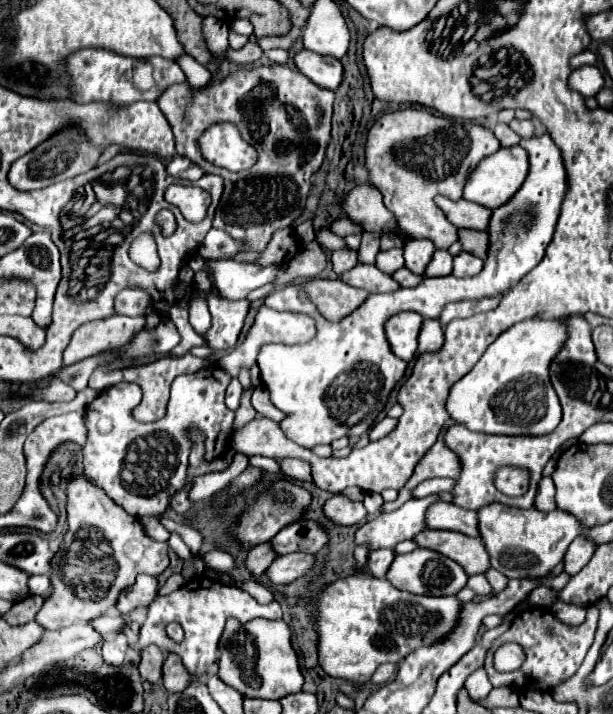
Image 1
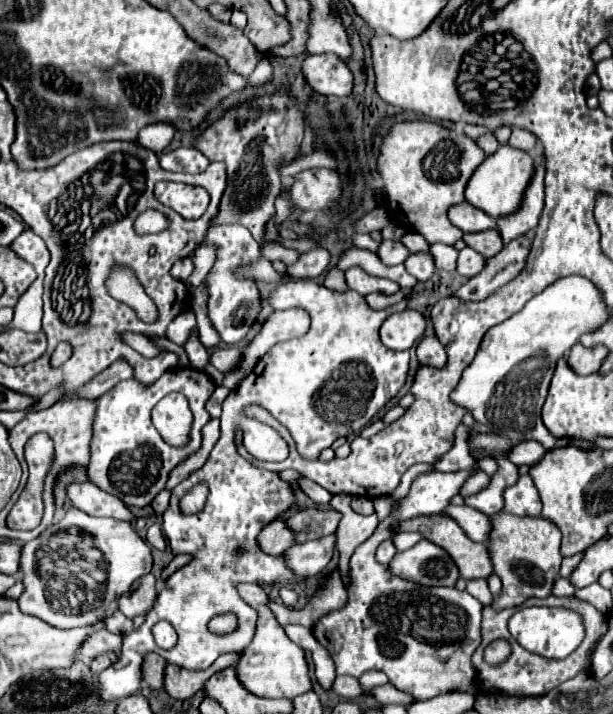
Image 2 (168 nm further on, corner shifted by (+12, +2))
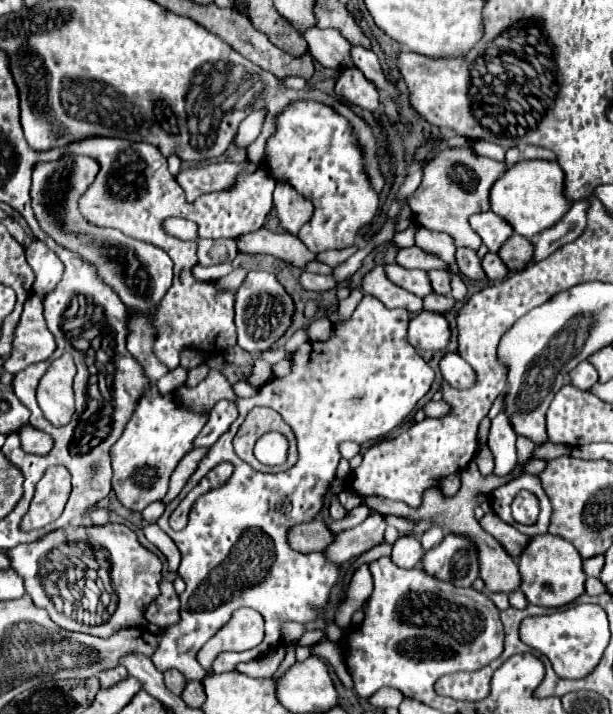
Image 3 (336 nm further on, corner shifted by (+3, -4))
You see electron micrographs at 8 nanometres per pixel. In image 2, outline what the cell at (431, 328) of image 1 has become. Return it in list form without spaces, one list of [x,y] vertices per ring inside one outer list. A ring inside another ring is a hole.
[[[436,336],[422,338],[420,344],[418,344],[416,354],[418,354],[420,364],[424,364],[424,366],[432,366],[432,368],[446,366],[448,356],[446,356],[446,350],[442,348],[442,344],[440,344],[440,340]]]

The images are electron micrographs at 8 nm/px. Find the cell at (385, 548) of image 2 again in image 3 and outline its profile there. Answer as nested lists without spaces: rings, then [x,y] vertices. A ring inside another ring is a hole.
[[[401,536],[401,538],[393,544],[391,560],[393,560],[397,566],[401,566],[401,568],[415,568],[421,556],[423,556],[423,548],[421,548],[421,544],[419,544],[417,538]]]

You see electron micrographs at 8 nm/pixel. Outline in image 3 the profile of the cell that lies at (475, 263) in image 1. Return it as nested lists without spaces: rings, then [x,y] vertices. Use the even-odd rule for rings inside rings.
[[[485,254],[485,258],[481,260],[481,266],[483,266],[483,272],[487,274],[489,280],[501,280],[507,276],[507,266],[501,262],[501,258],[497,254]]]

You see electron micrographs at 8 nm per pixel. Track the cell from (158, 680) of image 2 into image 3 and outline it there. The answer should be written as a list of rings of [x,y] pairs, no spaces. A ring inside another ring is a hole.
[[[167,670],[167,672],[163,672],[163,676],[165,676],[165,686],[173,692],[173,694],[181,694],[183,692],[183,686],[185,686],[185,678],[181,676],[181,672],[177,672],[177,670]]]

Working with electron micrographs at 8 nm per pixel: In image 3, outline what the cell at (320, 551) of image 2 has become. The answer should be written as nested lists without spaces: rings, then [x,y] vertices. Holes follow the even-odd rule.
[[[373,512],[361,526],[349,528],[345,532],[341,532],[325,550],[325,558],[331,564],[345,564],[349,560],[353,560],[355,556],[367,552],[369,548],[373,548],[375,544],[383,542],[383,532],[385,532],[385,520],[381,514]]]

